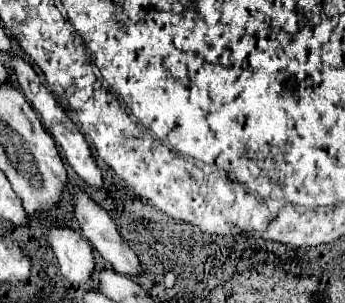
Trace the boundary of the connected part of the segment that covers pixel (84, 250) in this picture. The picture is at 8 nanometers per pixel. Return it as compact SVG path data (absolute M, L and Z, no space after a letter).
M57 225L49 227L47 241L59 261L63 277L73 287L91 281L91 273L95 269L95 257L91 245L81 237L81 233Z

